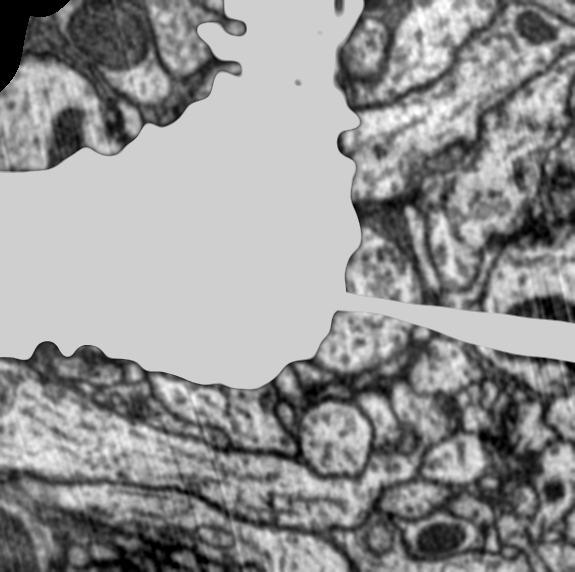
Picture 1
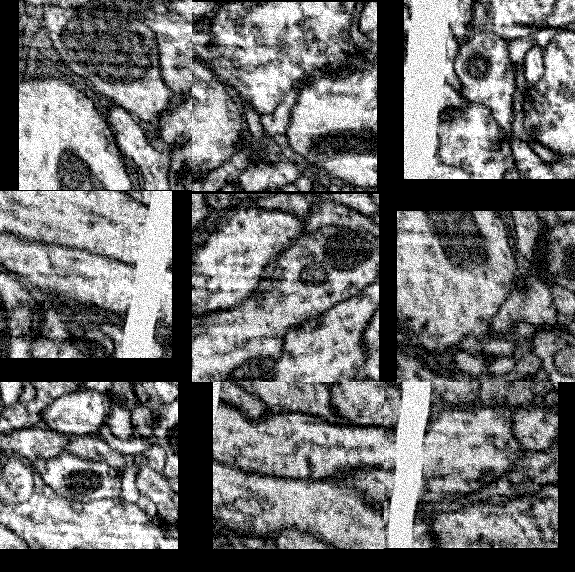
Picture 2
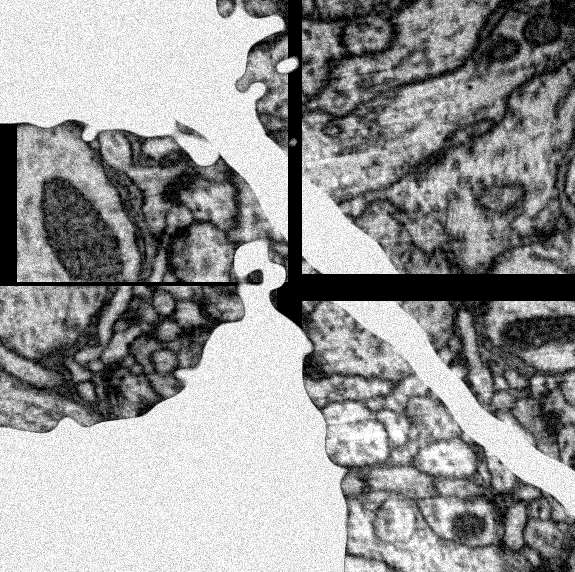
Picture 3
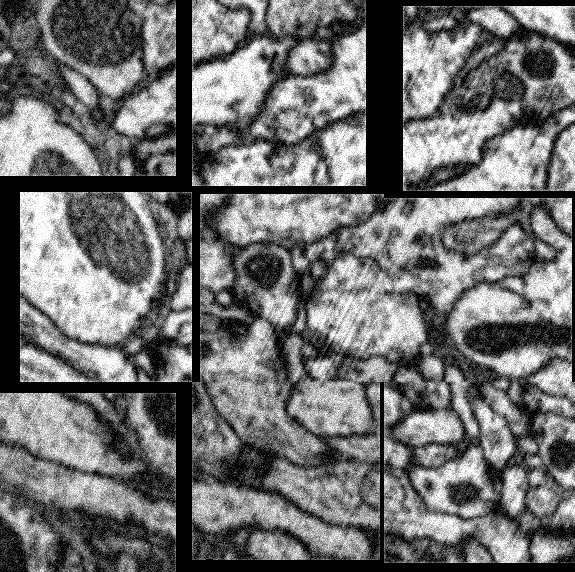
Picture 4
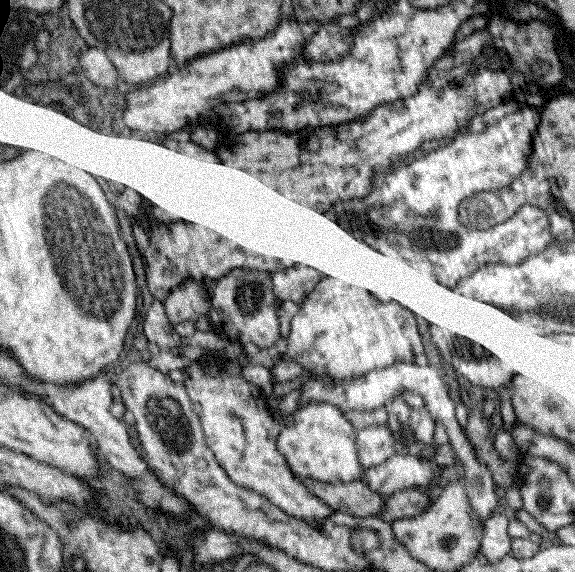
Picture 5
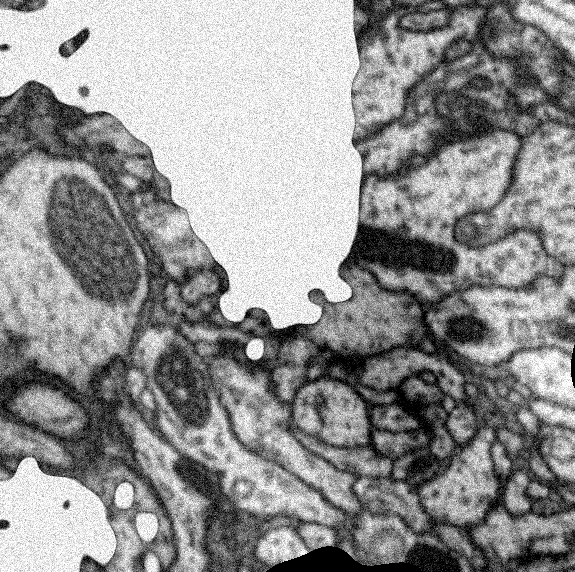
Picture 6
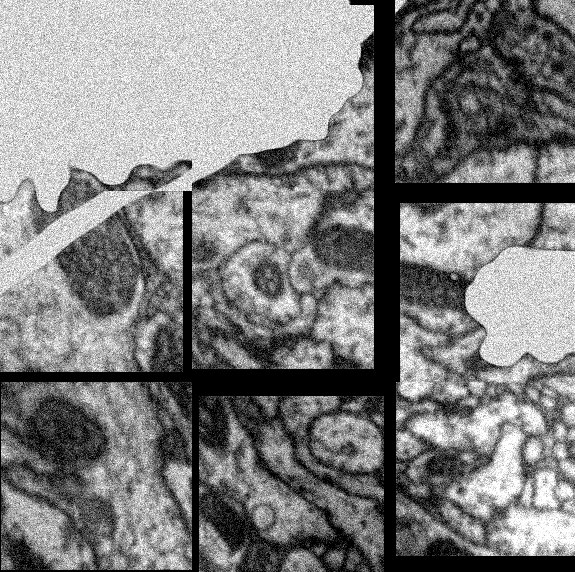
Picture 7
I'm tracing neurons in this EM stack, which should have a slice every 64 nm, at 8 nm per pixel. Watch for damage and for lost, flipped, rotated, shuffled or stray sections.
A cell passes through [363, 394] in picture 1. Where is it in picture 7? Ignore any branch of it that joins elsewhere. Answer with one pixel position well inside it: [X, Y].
[480, 431]

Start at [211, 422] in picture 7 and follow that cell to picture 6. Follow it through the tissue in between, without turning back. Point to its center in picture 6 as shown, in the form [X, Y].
[191, 416]

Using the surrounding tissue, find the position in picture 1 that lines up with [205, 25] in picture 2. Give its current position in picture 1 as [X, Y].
[398, 200]

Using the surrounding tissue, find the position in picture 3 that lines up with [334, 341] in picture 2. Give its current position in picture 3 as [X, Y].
[561, 102]

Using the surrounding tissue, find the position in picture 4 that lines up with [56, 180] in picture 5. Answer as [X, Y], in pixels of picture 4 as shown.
[45, 154]

